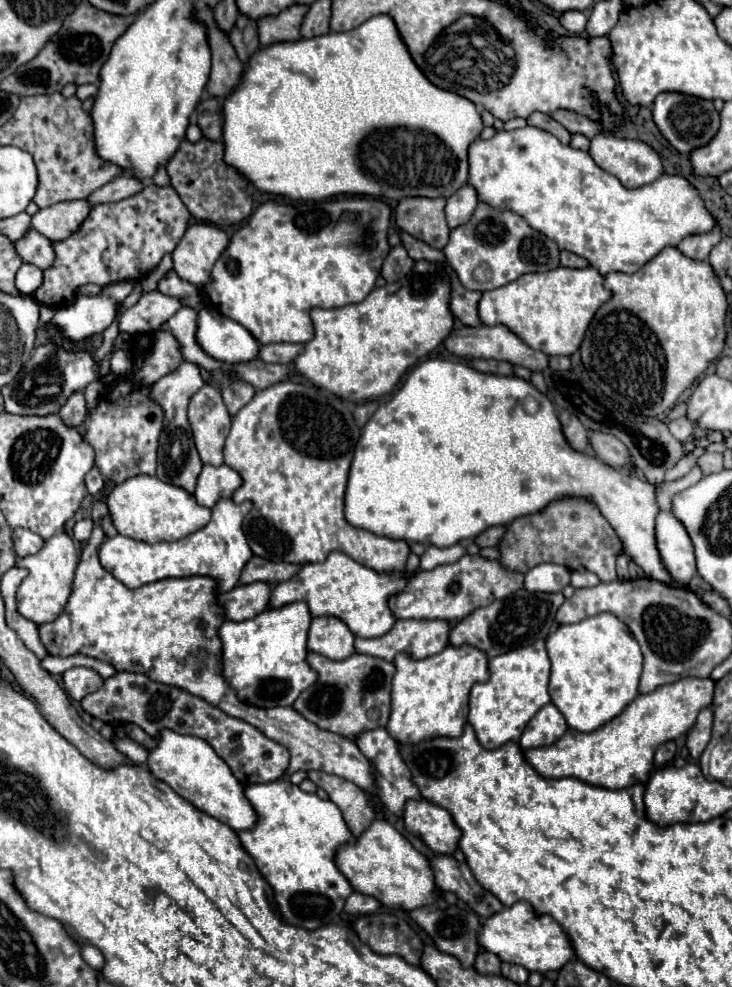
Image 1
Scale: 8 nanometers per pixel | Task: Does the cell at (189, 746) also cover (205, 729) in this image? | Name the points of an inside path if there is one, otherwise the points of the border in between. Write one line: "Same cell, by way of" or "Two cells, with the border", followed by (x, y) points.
Two cells, with the border (153, 736), (158, 736), (162, 729), (171, 729), (176, 733), (200, 737), (200, 739), (206, 741), (214, 749), (216, 755), (221, 757), (227, 765)

